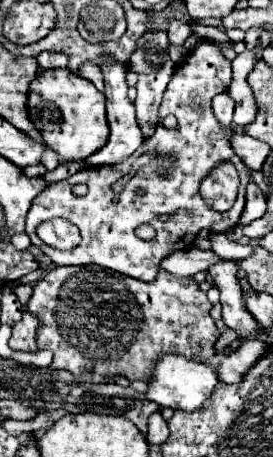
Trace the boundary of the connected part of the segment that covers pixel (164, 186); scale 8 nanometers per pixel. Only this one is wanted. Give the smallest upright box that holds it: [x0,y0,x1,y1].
[26,38,250,282]

